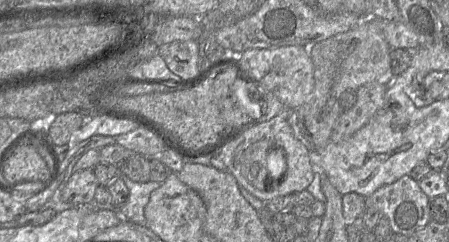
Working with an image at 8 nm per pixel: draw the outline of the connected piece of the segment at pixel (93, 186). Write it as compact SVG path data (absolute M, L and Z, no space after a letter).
M93 168L74 171L61 192L61 199L72 205L93 202L99 185Z

